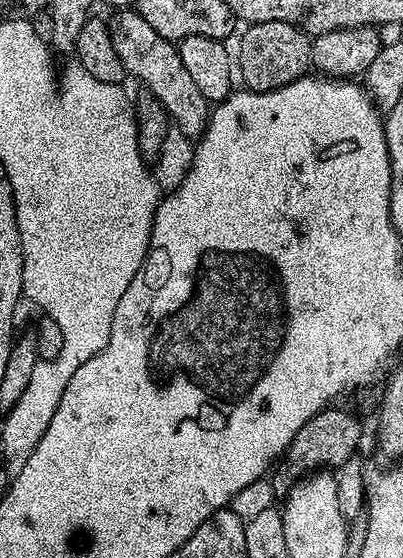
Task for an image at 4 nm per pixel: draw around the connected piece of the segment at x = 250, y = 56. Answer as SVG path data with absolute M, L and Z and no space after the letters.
M261 22L249 24L242 29L243 37L239 40L239 56L237 52L237 76L243 79L242 87L253 92L277 90L294 80L300 80L312 71L311 45L312 37L302 32L289 22Z

